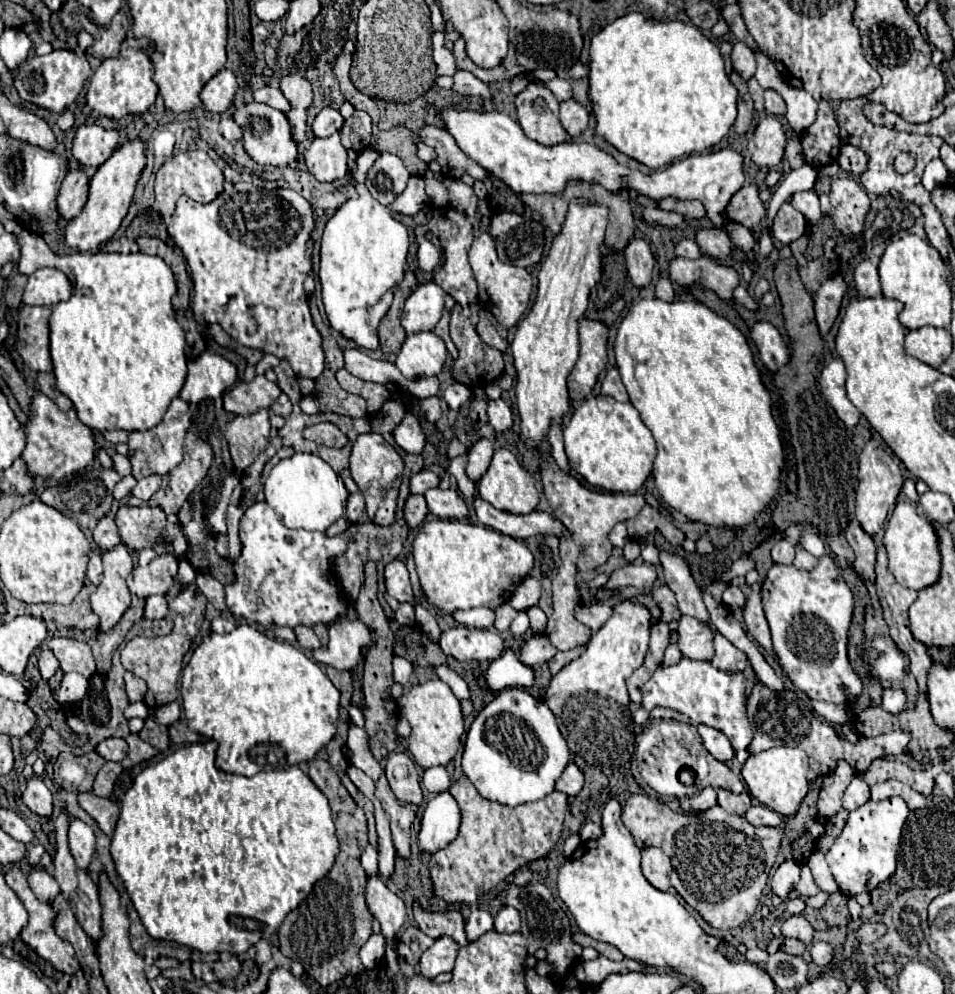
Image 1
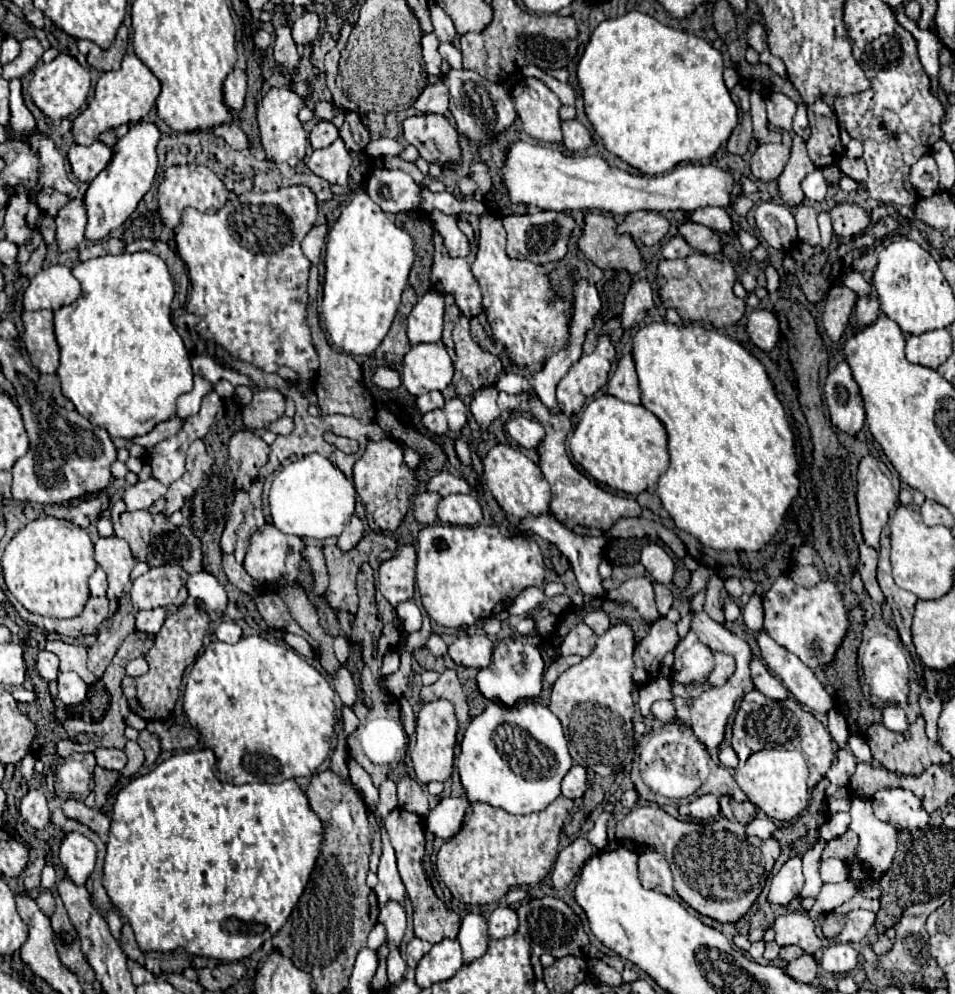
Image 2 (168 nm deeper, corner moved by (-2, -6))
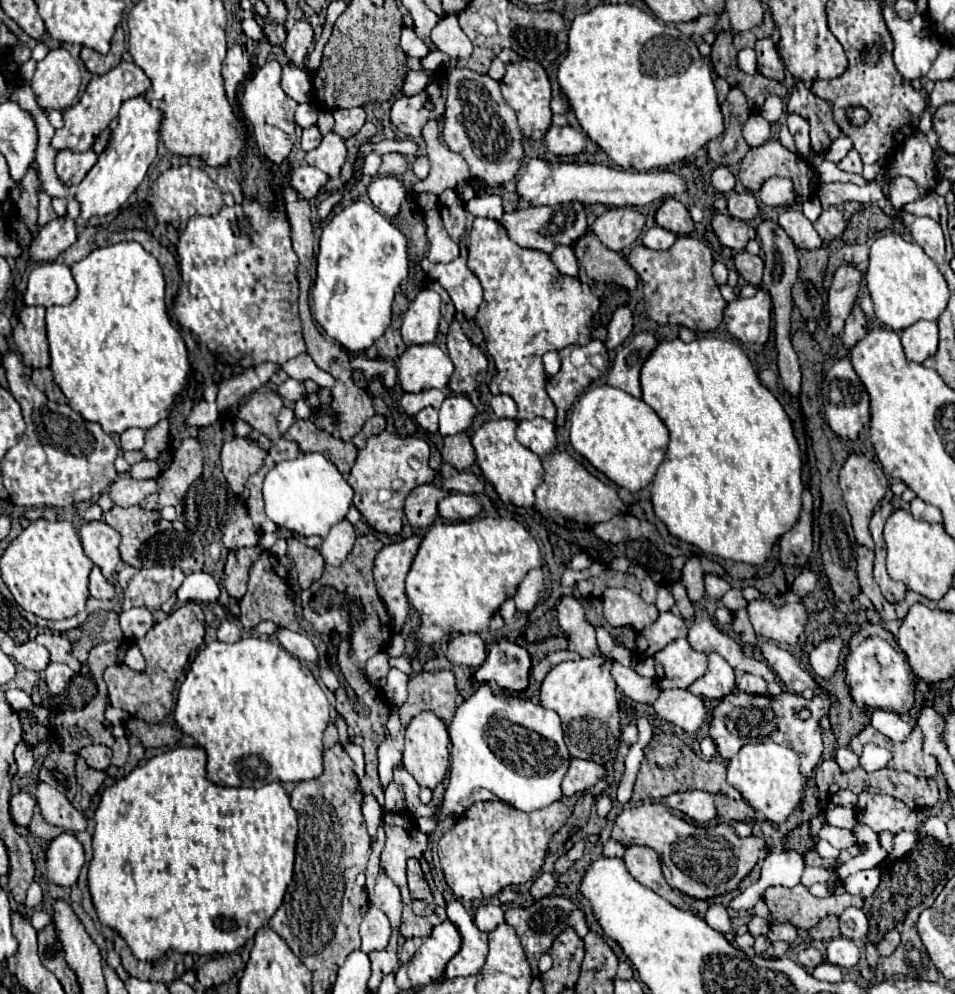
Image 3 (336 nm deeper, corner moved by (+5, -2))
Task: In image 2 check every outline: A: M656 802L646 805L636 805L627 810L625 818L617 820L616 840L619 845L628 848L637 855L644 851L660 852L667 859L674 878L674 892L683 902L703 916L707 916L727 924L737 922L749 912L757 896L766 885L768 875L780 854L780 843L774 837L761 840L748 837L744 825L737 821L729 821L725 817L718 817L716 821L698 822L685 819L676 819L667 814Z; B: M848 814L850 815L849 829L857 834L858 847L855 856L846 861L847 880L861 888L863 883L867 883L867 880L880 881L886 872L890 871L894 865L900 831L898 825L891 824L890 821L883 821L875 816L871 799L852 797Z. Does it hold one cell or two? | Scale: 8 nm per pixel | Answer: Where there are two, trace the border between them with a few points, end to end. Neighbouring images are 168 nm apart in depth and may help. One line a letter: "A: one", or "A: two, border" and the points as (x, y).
A: one
B: one

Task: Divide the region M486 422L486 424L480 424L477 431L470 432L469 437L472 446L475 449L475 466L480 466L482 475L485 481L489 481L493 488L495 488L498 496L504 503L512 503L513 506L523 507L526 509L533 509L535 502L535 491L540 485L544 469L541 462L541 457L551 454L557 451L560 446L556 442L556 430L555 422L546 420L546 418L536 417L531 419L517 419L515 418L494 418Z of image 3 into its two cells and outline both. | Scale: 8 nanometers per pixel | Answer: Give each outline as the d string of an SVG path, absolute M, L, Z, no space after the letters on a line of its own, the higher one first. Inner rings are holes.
M490 417L492 420L486 422L486 424L480 424L477 431L470 432L469 437L472 446L475 449L475 466L480 466L482 475L485 481L489 481L493 488L495 488L498 496L504 503L512 503L513 506L523 507L526 509L533 509L535 502L535 491L540 485L544 469L541 462L541 456L532 452L532 450L525 448L524 445L518 442L516 439L516 429L518 427L519 419L515 418L494 418Z
M546 418L521 419L516 429L516 439L525 448L543 457L560 448L556 442L556 433L559 434L555 422Z

